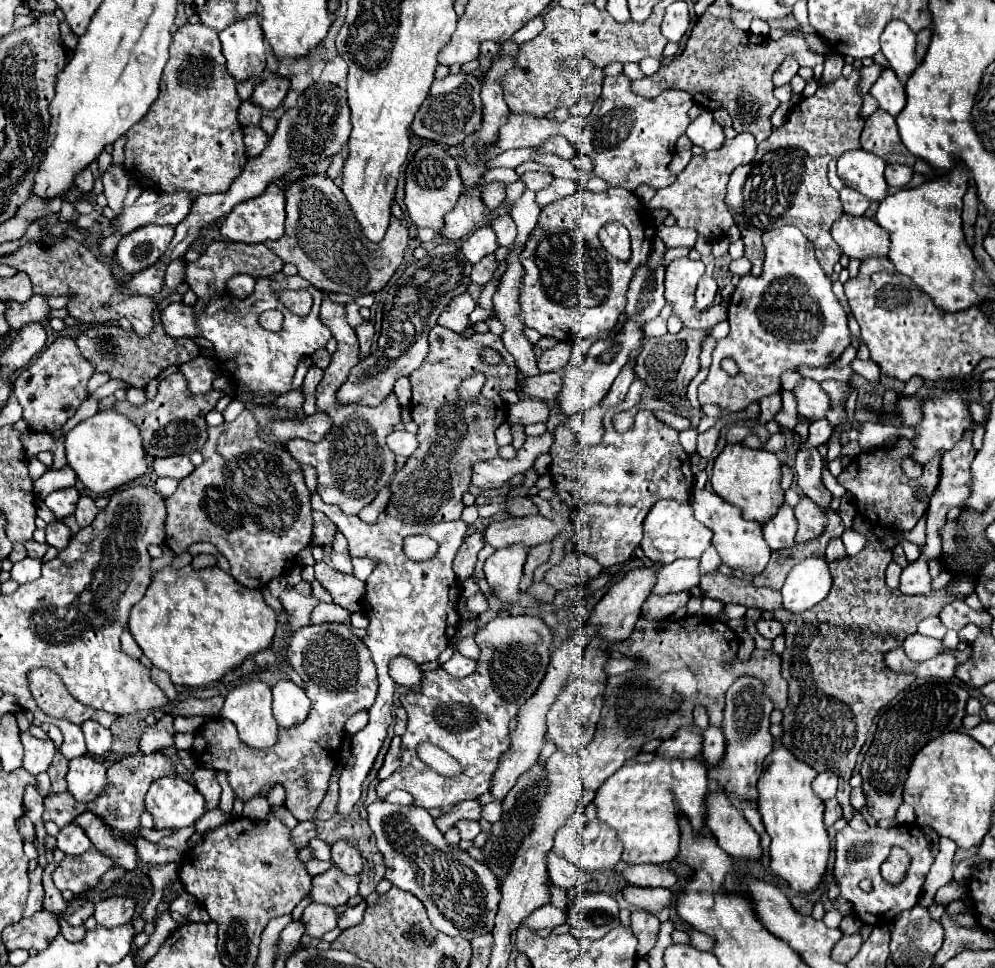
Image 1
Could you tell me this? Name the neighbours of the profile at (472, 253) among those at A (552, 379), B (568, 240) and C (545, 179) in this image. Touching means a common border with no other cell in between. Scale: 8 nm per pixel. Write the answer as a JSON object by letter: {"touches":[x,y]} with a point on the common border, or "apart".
{"A":"apart","B":"apart","C":"apart"}

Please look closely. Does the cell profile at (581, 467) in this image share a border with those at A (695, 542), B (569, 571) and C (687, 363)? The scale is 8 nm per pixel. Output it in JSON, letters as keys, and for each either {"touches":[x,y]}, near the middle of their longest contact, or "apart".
{"A":{"touches":[651,508]},"B":{"touches":[590,556]},"C":{"touches":[643,381]}}

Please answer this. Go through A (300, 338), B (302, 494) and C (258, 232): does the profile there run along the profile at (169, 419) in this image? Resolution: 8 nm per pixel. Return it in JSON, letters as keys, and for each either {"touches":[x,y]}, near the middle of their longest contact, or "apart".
{"A":{"touches":[187,386]},"B":{"touches":[205,440]},"C":"apart"}

